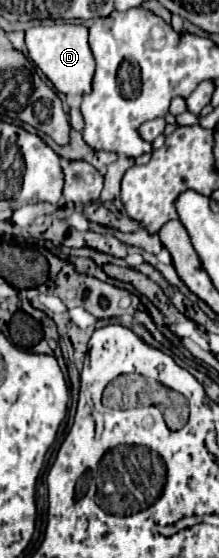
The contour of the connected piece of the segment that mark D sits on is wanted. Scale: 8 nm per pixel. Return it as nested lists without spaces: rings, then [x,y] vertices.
[[[54,24],[34,26],[26,30],[26,48],[32,62],[46,74],[54,88],[62,94],[86,94],[90,92],[94,76],[94,58],[88,43],[89,31],[84,24]]]

